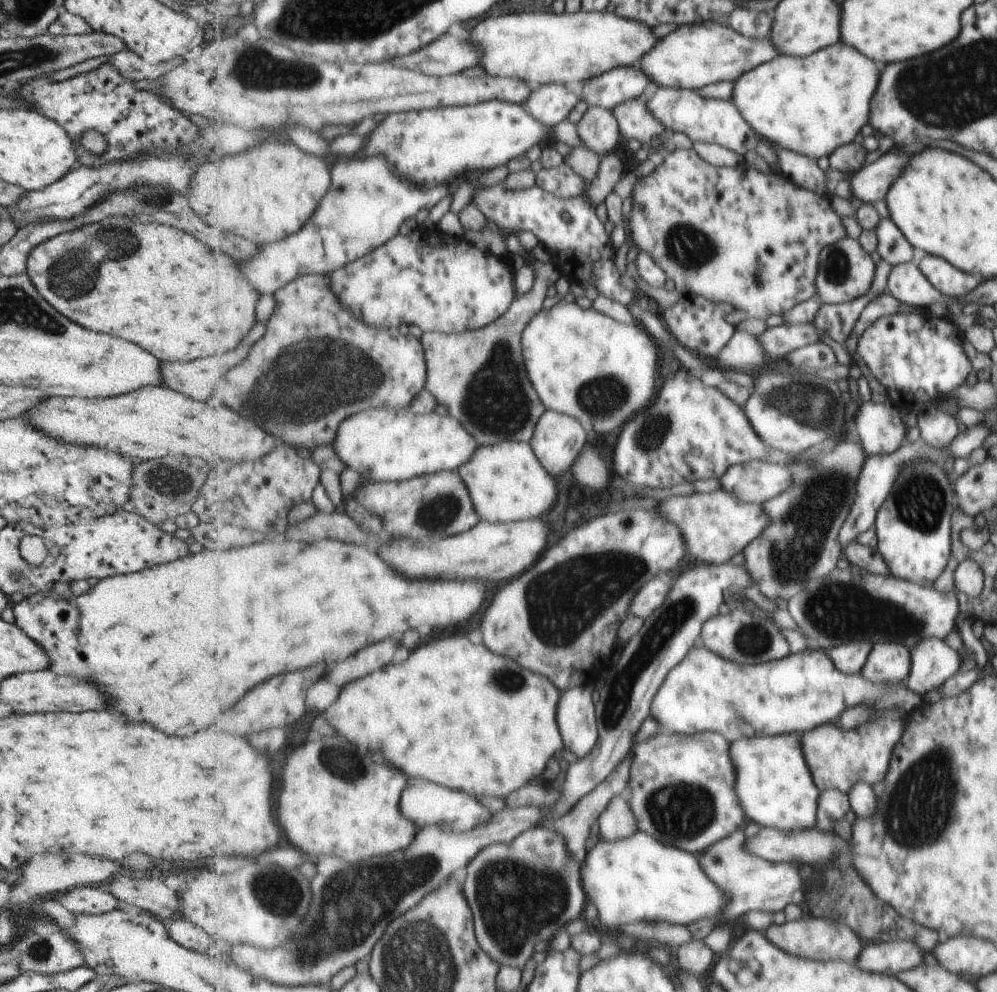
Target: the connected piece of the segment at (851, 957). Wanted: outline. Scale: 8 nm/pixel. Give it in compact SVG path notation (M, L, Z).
M813 915L807 920L795 919L794 921L773 923L765 936L773 944L781 947L781 950L806 959L820 961L839 959L848 963L855 963L863 950L861 940L851 928L842 923Z

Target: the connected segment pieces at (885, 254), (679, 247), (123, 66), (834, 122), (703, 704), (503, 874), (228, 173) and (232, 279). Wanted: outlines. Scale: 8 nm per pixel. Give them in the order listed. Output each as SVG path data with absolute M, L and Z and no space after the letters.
M879 219L876 228L877 254L891 266L899 263L909 263L913 256L913 247L901 231L891 222L891 219Z
M669 148L664 154L664 163L659 165L658 169L655 169L650 175L636 181L631 196L633 199L632 215L629 220L631 242L640 251L645 250L647 254L653 254L653 258L657 258L657 262L661 262L661 266L665 266L667 276L673 282L677 282L677 288L683 294L691 292L691 294L703 296L703 298L719 302L719 304L723 302L723 304L737 306L745 312L743 316L747 318L760 318L765 321L768 316L783 315L784 312L791 310L794 306L811 300L817 294L816 278L819 276L820 254L826 246L832 245L842 238L849 237L844 220L833 210L829 197L797 186L792 179L787 178L781 172L773 172L771 176L767 176L767 174L761 176L758 170L744 164L735 168L709 164L697 154L694 148Z
M119 50L111 56L110 63L126 79L158 79L185 61L183 56L174 56L156 64L150 64L131 50Z
M845 42L828 46L808 57L779 55L772 61L759 65L734 81L731 101L743 118L761 138L783 149L795 151L814 159L830 157L840 146L853 143L855 136L869 120L871 98L878 89L877 62Z
M699 643L687 653L663 681L657 696L651 705L652 717L660 724L661 732L692 735L711 731L721 733L730 742L740 741L743 737L765 734L771 737L802 733L817 726L837 721L849 709L867 705L877 714L890 714L890 708L900 708L909 714L921 702L921 696L910 691L905 682L901 687L893 684L875 685L867 680L861 672L845 674L833 662L828 652L811 648L799 654L791 653L787 658L768 663L744 665L715 654L705 645Z
M535 827L522 832L521 835L517 836L510 843L493 843L487 845L477 856L467 865L467 878L465 878L465 896L469 898L469 904L473 909L474 918L476 919L476 935L480 941L481 948L494 958L498 960L501 966L514 966L519 967L525 966L525 962L533 956L535 952L535 946L537 942L544 942L548 944L553 936L569 924L573 920L577 920L584 914L585 905L589 902L587 893L582 883L582 874L580 868L583 863L575 863L567 854L565 849L564 837L558 834L558 832L547 830L543 827Z
M293 141L265 142L265 146L249 150L249 154L237 154L237 158L209 158L201 162L189 182L187 202L205 224L225 226L231 234L265 244L283 240L303 229L319 208L321 200L327 196L332 182L331 168L325 158L303 152Z
M107 217L103 221L92 222L91 225L83 225L79 229L68 230L67 233L59 233L56 237L38 244L30 250L30 254L26 258L24 273L27 278L30 278L31 284L39 293L39 296L46 300L49 306L52 306L59 314L63 314L65 318L75 322L77 326L129 340L129 342L141 346L145 352L153 354L159 360L187 362L187 360L211 356L215 352L221 352L221 354L229 352L229 350L236 349L241 344L243 336L251 330L252 326L255 325L255 320L257 320L255 308L257 308L259 292L241 276L239 266L231 256L209 254L209 250L201 242L193 240L191 236L187 236L183 232L177 232L173 228L167 228L167 226L157 226L157 224L138 223L129 217Z

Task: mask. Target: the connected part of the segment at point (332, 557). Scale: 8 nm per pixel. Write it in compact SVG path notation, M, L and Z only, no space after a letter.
M274 538L272 540L257 543L249 541L244 547L234 547L225 550L225 552L215 552L215 550L197 548L187 555L171 562L155 565L148 569L143 569L134 573L122 575L113 575L101 579L94 586L89 587L86 592L79 596L72 596L68 600L53 596L52 592L36 592L29 596L23 597L19 602L12 603L12 611L14 614L13 624L25 636L33 639L41 650L47 655L49 666L48 669L58 675L73 675L77 678L87 678L93 680L101 690L105 690L105 698L109 700L109 706L113 712L123 714L127 720L133 718L133 722L147 722L153 728L165 732L167 736L189 736L195 734L197 730L207 728L213 720L215 714L221 714L221 722L223 722L223 714L227 710L231 710L251 688L259 686L261 682L265 682L267 678L279 676L281 672L295 672L297 668L309 668L309 666L317 666L321 662L333 664L333 662L341 662L343 654L345 658L351 656L353 652L381 642L385 638L397 638L401 640L403 634L413 628L419 630L421 634L437 632L449 626L457 626L463 624L465 620L469 620L473 616L473 612L477 612L481 608L481 604L485 602L485 584L483 582L421 582L421 580L407 580L403 576L399 576L389 564L385 564L377 552L371 552L357 543L335 542L335 539L321 539L319 542L309 543L303 541L287 541L283 538Z

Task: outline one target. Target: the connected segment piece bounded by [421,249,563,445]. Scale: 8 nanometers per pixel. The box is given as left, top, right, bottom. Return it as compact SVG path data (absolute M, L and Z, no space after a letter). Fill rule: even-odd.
M539 249L524 250L524 259L534 267L535 282L525 296L517 297L503 317L474 331L461 333L427 332L423 344L428 366L427 385L438 399L439 408L455 417L481 445L503 441L529 443L537 423L547 410L534 384L529 380L524 358L523 334L528 324L543 312L543 300L549 286L563 272Z

